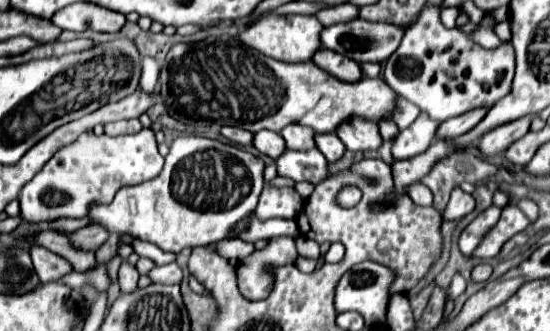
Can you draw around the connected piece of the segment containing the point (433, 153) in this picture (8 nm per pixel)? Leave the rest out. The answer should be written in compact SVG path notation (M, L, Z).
M435 141L421 155L411 157L411 159L403 159L403 161L395 161L391 165L395 191L397 193L405 193L403 187L411 185L411 183L417 183L431 169L431 163L435 163L435 159L441 159L443 155L447 155L447 151L455 151L455 145L449 145L449 143L443 143L443 141Z

